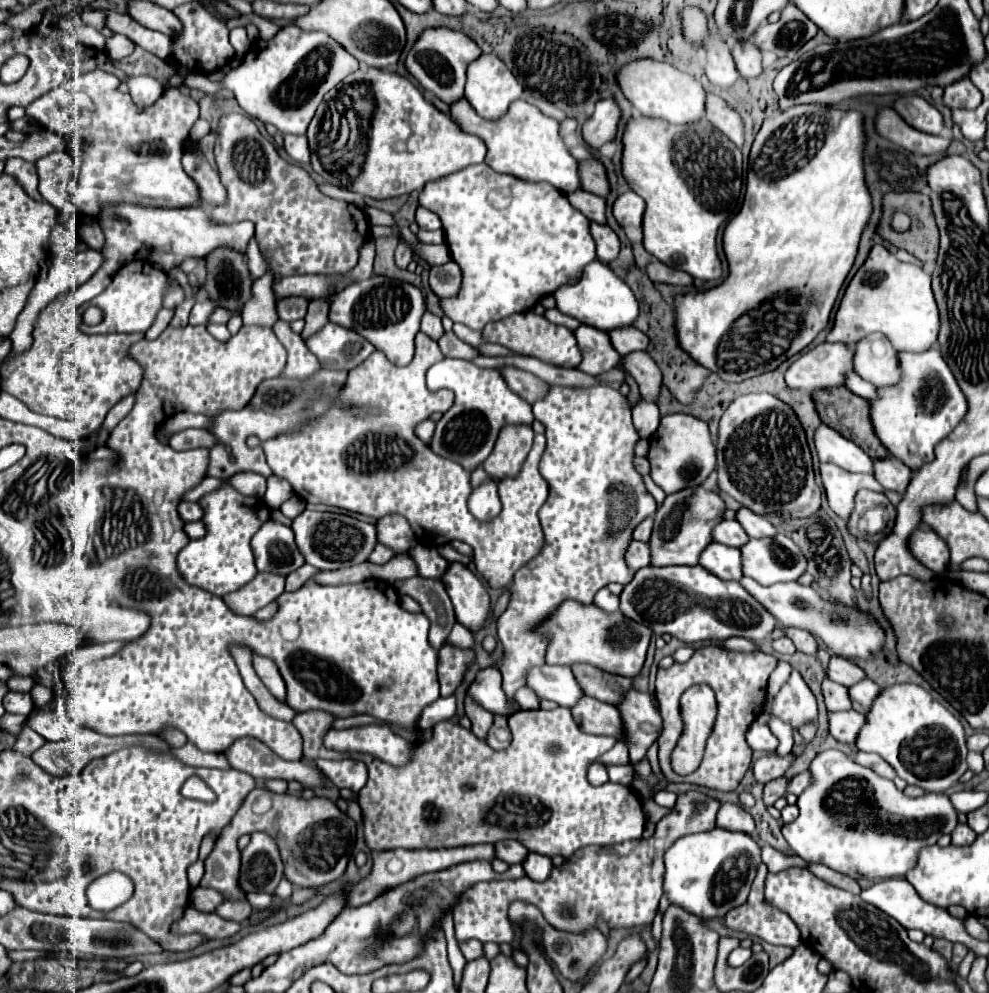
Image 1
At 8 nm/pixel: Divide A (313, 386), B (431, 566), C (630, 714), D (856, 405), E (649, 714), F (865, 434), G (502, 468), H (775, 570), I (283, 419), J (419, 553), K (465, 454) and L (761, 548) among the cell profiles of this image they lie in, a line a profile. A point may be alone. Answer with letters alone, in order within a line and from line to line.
A I
B J
C E
D F
G
H L
K

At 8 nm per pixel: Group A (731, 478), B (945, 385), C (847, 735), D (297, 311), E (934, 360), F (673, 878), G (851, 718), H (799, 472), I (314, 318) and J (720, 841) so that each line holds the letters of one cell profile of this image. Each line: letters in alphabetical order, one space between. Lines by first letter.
A H
B E
C G
D
F J
I

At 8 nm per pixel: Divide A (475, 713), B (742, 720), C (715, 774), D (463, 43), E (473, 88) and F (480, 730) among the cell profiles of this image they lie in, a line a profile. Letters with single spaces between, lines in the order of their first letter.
A F
B C
D
E

